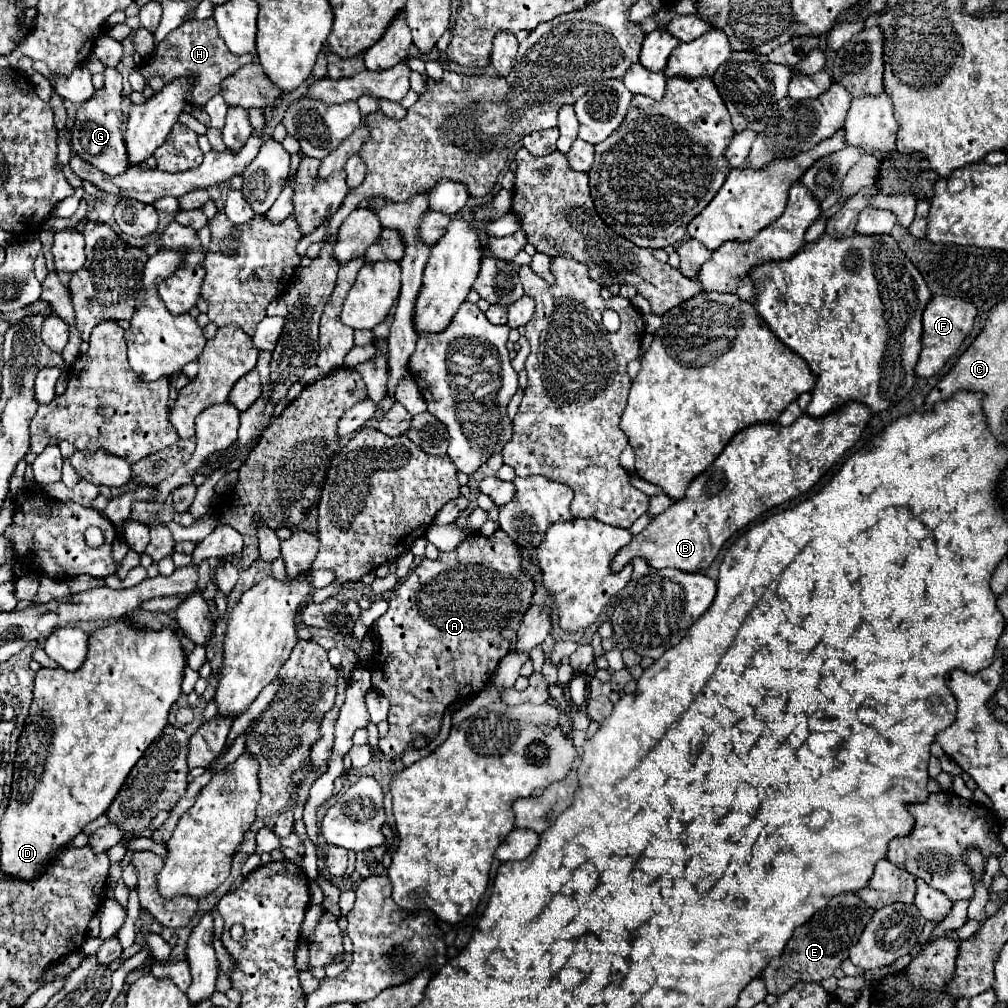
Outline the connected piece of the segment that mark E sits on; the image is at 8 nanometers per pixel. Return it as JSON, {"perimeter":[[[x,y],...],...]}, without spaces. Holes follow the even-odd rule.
{"perimeter":[[[843,893],[833,897],[823,909],[817,911],[817,919],[813,917],[799,929],[795,929],[791,941],[787,943],[781,957],[775,957],[769,967],[763,971],[763,979],[767,983],[767,991],[771,995],[785,993],[799,981],[807,983],[821,983],[823,979],[831,977],[833,971],[841,965],[843,959],[849,957],[849,947],[861,937],[867,921],[875,909],[867,907],[855,893]],[[817,921],[817,923],[815,923]]]}

